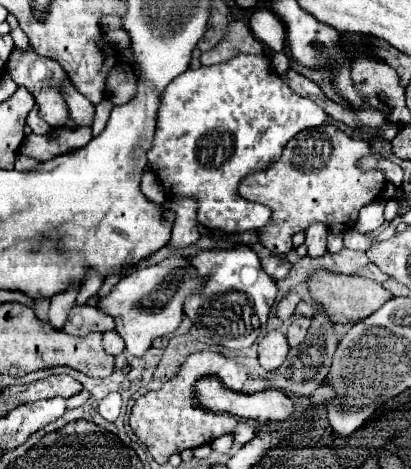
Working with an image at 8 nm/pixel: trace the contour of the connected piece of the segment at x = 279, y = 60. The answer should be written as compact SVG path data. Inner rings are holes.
M284 52L274 54L274 56L272 56L272 68L274 68L274 72L278 72L278 74L288 72L288 68L290 68L290 60L288 60L288 56L286 56Z

